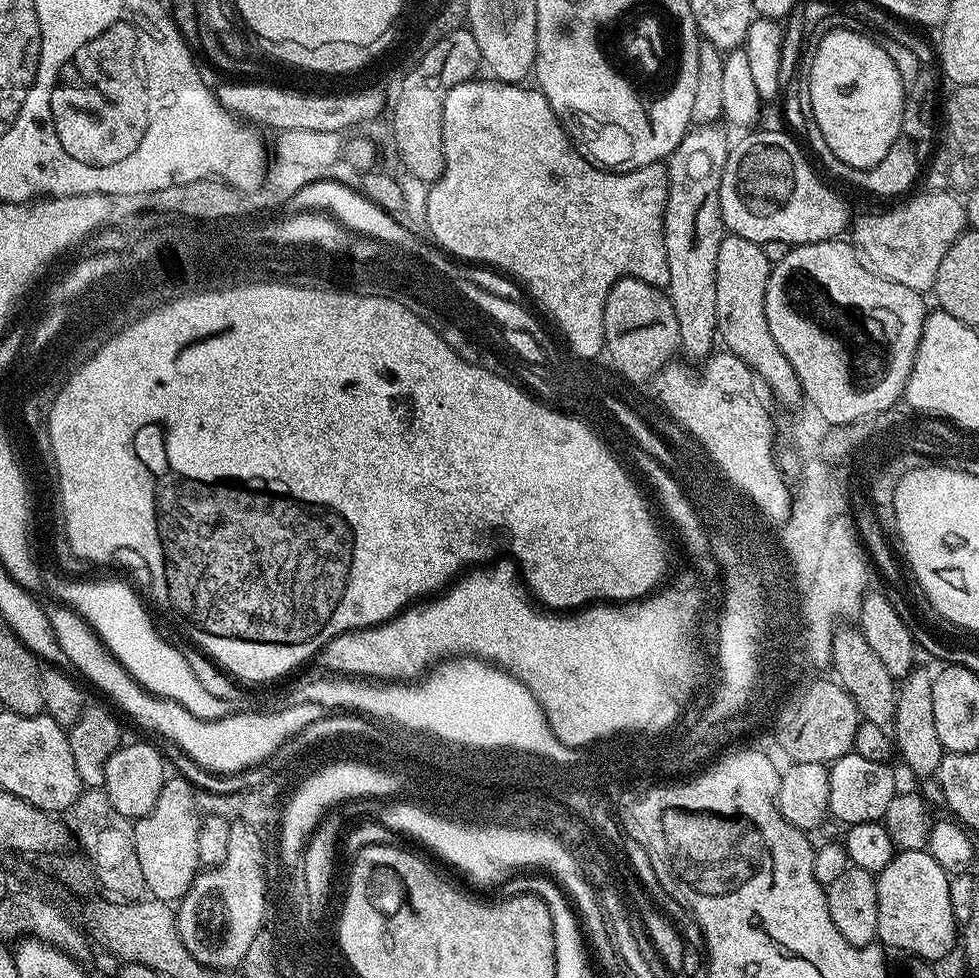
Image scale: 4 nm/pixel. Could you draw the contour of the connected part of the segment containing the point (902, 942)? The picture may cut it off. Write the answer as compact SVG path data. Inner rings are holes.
M910 850L909 852L897 851L895 858L890 862L890 866L883 868L876 876L876 889L878 890L878 940L881 945L887 946L889 949L901 948L904 952L909 952L912 956L921 956L924 962L932 962L928 960L940 960L943 956L948 956L952 952L952 947L958 944L958 925L954 918L954 910L950 910L950 886L948 881L949 873L942 870L942 866L938 866L938 862L926 850Z

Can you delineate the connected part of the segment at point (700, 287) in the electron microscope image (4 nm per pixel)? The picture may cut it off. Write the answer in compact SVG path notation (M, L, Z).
M716 124L689 127L682 142L666 161L668 197L664 211L664 245L668 267L667 293L678 318L680 348L693 361L713 355L718 344L718 246L726 229L720 205L722 170L726 166L730 139Z

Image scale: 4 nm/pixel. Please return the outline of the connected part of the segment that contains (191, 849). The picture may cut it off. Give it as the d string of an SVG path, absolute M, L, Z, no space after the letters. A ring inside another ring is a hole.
M169 775L158 794L158 802L154 802L154 810L135 821L134 850L137 851L151 899L179 902L190 890L197 872L201 871L198 830L202 811L196 805L196 796L198 797L197 789L186 782L186 778Z

